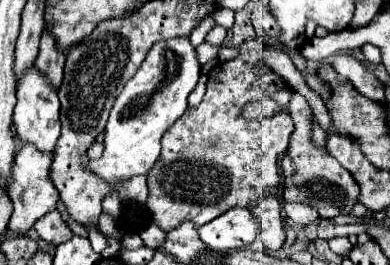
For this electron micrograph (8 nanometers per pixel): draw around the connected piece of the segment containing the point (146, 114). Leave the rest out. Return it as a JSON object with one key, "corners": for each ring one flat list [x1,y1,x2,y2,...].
{"corners":[[172,38,172,40,154,44,152,50,148,52,146,60,134,74,134,78,124,86,122,94,116,98,114,108,110,110,106,130,104,130,106,150,104,150,102,158,92,160,90,168,94,172,98,172,102,178,130,178,134,174,148,174,148,170,156,164,156,160,160,156,160,148,162,148,160,140,162,140,164,132,172,126,172,122,176,122,176,118,180,118,180,114,184,114,188,110,188,96,196,88,198,78,200,78,200,66,196,60,194,46,190,44,188,38]]}

